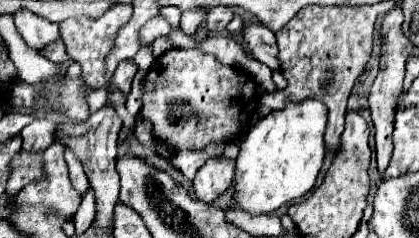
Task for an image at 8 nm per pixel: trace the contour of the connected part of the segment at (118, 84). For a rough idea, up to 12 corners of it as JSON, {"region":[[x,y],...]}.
{"region":[[120,62],[112,76],[112,90],[128,98],[136,70],[132,62]]}

